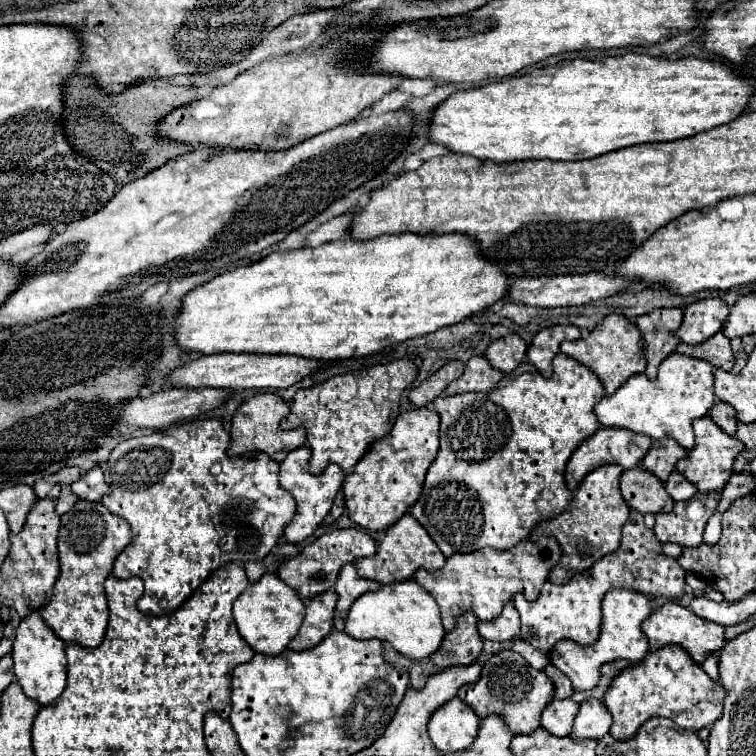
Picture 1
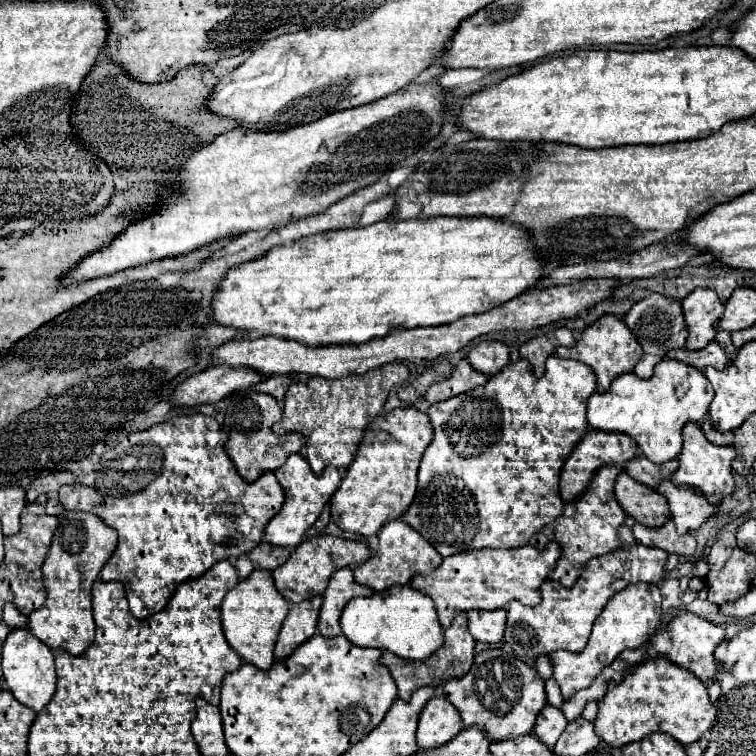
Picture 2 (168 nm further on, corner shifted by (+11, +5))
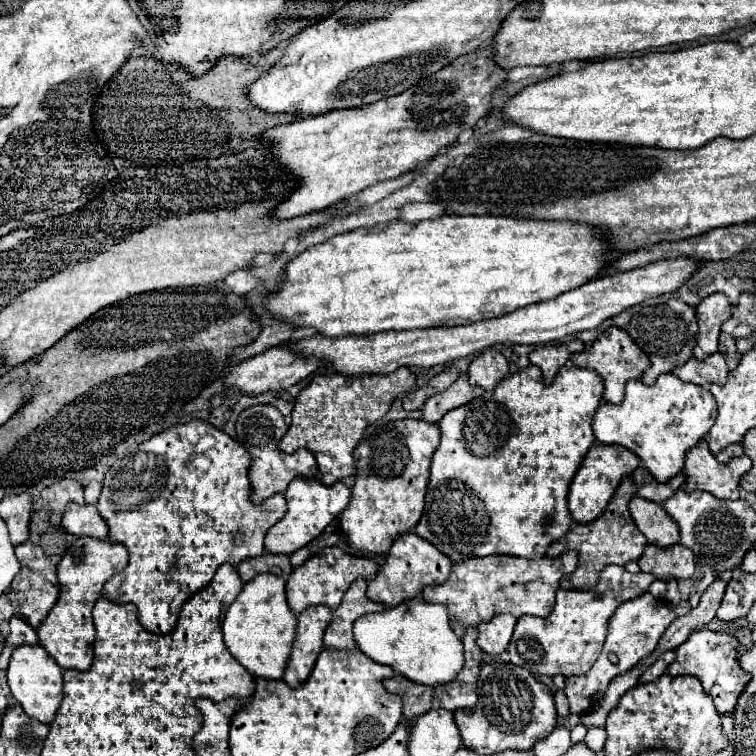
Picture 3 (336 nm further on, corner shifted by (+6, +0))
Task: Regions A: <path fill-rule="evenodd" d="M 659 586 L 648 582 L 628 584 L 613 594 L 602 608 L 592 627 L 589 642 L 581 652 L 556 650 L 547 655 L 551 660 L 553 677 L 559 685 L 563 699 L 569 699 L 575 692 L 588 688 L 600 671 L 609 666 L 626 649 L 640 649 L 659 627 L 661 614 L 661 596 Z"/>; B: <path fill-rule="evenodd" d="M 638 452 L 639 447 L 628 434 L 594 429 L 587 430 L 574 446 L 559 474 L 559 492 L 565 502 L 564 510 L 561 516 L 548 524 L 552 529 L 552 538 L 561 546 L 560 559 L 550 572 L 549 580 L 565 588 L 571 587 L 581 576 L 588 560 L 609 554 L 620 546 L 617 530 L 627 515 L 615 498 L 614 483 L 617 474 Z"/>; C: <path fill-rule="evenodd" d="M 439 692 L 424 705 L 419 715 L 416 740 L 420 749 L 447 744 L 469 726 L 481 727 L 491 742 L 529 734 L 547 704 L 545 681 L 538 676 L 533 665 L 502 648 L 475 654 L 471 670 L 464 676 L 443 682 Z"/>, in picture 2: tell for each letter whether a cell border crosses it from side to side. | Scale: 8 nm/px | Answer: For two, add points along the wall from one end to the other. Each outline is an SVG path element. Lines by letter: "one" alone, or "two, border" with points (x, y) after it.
A: one
B: two, border (621, 468), (617, 464), (600, 466), (576, 497), (565, 503)
C: two, border (439, 693), (458, 712), (464, 727)

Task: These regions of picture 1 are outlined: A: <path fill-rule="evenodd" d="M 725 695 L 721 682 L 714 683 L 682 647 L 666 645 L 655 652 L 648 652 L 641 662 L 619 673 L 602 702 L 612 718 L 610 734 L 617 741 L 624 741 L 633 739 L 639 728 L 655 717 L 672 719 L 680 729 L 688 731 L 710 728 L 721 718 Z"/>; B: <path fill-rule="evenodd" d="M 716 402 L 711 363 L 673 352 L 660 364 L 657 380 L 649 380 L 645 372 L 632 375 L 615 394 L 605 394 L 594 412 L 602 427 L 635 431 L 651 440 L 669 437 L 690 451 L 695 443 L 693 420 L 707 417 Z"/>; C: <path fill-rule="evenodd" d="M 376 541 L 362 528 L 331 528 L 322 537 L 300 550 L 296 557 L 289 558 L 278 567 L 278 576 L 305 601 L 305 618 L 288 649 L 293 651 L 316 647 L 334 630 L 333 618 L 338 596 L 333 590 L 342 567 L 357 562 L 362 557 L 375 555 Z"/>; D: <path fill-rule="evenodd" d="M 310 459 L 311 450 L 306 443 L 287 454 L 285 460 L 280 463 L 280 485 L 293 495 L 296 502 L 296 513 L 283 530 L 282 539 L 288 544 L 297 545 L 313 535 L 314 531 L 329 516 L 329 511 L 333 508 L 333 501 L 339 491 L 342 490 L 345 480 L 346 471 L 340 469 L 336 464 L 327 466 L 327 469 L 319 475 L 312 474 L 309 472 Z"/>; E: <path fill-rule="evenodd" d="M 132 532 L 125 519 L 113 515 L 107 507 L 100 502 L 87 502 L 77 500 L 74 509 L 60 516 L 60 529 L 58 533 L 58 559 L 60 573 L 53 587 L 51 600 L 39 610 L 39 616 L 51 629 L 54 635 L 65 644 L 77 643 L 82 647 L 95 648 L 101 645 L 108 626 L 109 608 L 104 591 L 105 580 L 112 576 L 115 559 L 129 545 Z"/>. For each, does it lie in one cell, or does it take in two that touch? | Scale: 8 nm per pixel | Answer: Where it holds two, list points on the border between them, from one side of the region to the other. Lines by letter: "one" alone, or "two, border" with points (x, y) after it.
A: one
B: one
C: two, border (332, 589), (314, 595), (305, 601)
D: one
E: one

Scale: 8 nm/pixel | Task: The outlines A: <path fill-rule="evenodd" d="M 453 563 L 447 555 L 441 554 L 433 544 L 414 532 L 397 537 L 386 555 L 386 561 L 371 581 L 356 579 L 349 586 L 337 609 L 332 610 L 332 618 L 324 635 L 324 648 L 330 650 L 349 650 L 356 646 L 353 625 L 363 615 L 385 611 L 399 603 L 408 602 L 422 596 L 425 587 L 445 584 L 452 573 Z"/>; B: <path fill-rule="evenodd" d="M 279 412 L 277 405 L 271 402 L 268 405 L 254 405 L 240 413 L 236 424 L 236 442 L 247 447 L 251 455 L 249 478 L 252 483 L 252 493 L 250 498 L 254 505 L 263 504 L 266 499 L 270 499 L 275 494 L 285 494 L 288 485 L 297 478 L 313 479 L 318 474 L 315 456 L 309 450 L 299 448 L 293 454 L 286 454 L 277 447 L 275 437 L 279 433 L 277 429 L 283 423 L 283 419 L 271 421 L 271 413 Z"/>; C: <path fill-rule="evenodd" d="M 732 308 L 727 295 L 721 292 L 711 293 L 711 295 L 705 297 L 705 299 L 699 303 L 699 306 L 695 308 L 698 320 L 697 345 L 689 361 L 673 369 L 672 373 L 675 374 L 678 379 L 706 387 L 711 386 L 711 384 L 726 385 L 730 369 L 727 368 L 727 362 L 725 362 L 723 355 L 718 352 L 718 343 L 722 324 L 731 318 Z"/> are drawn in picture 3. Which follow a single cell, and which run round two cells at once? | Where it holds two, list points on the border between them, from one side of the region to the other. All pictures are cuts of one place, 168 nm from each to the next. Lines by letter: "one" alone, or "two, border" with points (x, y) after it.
A: two, border (368, 582), (365, 592), (367, 596), (374, 601), (382, 602), (388, 606)
B: one
C: two, border (717, 352), (712, 352), (703, 360), (693, 356)

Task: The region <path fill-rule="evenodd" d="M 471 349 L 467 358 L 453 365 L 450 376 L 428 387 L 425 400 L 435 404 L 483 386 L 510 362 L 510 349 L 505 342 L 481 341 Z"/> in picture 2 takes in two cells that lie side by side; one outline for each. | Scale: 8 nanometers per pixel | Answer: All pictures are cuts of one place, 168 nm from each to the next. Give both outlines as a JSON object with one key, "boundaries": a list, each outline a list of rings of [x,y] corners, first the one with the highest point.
{"boundaries":[[[[481,341],[471,348],[467,354],[467,360],[474,370],[494,376],[504,369],[510,362],[510,349],[505,342]]],[[[463,358],[458,364],[453,365],[450,376],[428,387],[425,400],[430,404],[435,404],[435,402],[441,402],[441,400],[447,400],[447,398],[456,397],[458,394],[483,386],[487,380],[489,380],[487,374],[477,372],[467,358]]]]}

